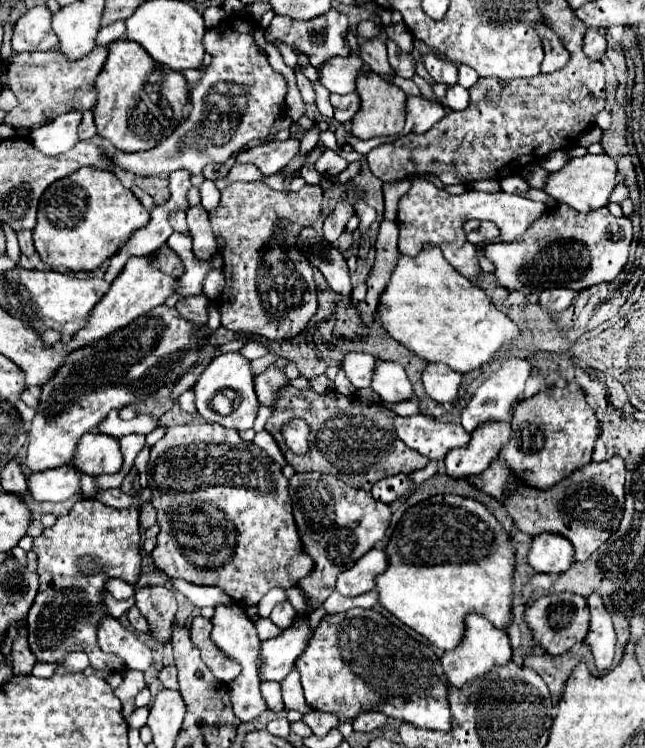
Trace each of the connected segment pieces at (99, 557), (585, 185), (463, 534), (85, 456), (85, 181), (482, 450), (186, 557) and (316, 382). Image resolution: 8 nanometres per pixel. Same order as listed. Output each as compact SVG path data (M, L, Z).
M80 500L74 504L70 514L60 516L52 528L34 538L32 550L38 556L38 576L40 590L32 610L28 614L28 644L38 662L52 662L52 654L68 652L86 652L90 658L90 668L122 672L126 666L116 658L116 654L106 654L96 642L96 626L106 608L102 604L102 594L106 592L104 582L110 578L120 578L130 584L136 584L142 574L142 556L140 556L140 526L138 526L138 508L132 504L128 508L112 508L100 500Z
M586 154L582 158L572 158L570 162L566 162L566 166L562 166L556 172L550 172L546 182L544 182L544 192L548 196L552 196L556 202L564 202L572 208L576 208L578 212L588 212L588 210L596 210L606 206L614 186L616 186L616 162L608 156L608 154Z
M438 494L428 502L420 502L418 506L408 508L400 518L392 538L388 540L386 554L388 568L374 580L376 590L380 592L380 604L400 622L430 640L436 648L452 650L452 646L456 646L456 642L464 634L464 614L468 612L478 612L480 616L488 618L496 628L508 628L514 552L506 530L480 502L456 494Z
M88 432L76 444L76 454L72 458L72 466L82 474L102 476L114 474L122 468L122 452L116 438L106 434Z
M78 168L70 176L64 176L50 184L40 198L38 204L38 222L34 228L34 246L40 254L42 262L52 268L68 268L68 270L96 270L104 260L112 258L118 248L130 238L130 234L150 220L150 212L138 202L138 198L122 186L122 182L108 174L106 170L96 168Z
M484 422L484 426L480 424L472 434L470 434L470 442L466 446L454 448L446 454L444 458L444 470L450 478L468 478L468 476L476 476L480 472L484 472L490 462L500 454L500 448L508 442L510 438L510 422Z
M206 422L172 426L166 436L152 446L148 486L152 488L150 502L158 512L160 524L152 558L166 576L200 586L216 586L240 608L248 608L256 606L270 588L288 590L296 586L298 578L312 570L312 560L300 550L300 536L296 534L288 496L288 478L262 448L254 442L244 442L236 430Z
M324 374L318 376L318 378L310 378L308 382L310 382L310 388L316 390L318 394L326 394L328 390L334 390L334 382L328 380Z

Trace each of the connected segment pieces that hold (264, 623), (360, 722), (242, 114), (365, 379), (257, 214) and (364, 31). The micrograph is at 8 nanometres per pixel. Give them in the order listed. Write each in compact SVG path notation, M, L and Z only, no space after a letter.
M258 620L254 626L256 626L258 638L260 638L262 642L264 642L264 640L270 640L270 638L276 638L276 636L282 634L282 630L280 630L276 624L272 624L270 620Z
M362 712L352 720L356 732L372 732L376 728L384 728L386 716L382 712Z
M232 16L224 24L206 30L204 50L212 56L200 82L190 94L192 112L180 126L158 146L144 152L122 152L118 148L102 148L102 154L120 172L136 176L168 176L174 170L190 170L200 174L210 162L226 162L234 152L246 148L256 138L266 138L274 120L284 112L286 80L272 70L268 58L258 50L250 28L250 18Z
M348 352L342 358L342 368L356 390L370 388L372 366L376 366L376 358L366 352Z
M232 182L220 192L218 208L208 212L208 220L216 238L220 238L220 256L224 260L224 288L218 300L210 300L204 294L182 298L176 304L178 314L194 326L202 328L208 322L208 306L216 306L222 318L222 326L234 332L260 336L266 340L292 340L296 338L310 322L310 318L318 310L316 300L316 284L312 278L312 266L296 252L296 234L304 226L312 226L320 218L322 210L322 188L308 186L308 194L304 192L276 192L268 188L264 182Z
M360 22L360 26L358 26L358 34L360 34L362 38L366 38L366 40L378 36L378 32L380 32L380 28L378 28L378 24L374 24L374 22Z

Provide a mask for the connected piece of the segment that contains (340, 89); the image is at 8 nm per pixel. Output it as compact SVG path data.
M349 31L346 39L351 48L350 54L344 58L340 58L340 56L330 58L328 62L324 62L318 68L322 86L328 88L330 92L336 92L336 94L354 92L356 90L356 78L358 78L358 72L362 68L362 62L356 54L356 50L358 50L357 37Z

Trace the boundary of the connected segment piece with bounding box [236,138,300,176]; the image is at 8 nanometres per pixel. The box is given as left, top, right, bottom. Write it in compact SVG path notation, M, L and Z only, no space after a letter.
M290 138L284 142L266 142L266 144L256 144L248 150L242 150L238 154L238 162L250 162L254 164L264 176L272 176L278 170L282 170L300 150L300 142Z

